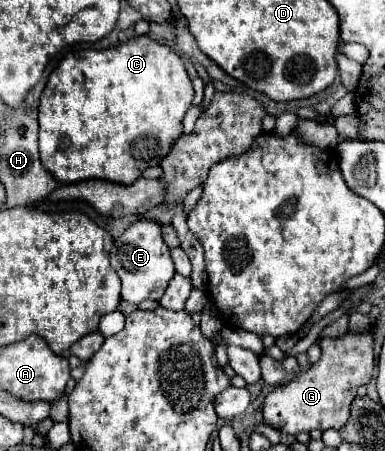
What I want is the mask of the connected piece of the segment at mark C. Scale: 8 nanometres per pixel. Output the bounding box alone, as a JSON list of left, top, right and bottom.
[39,36,193,184]

